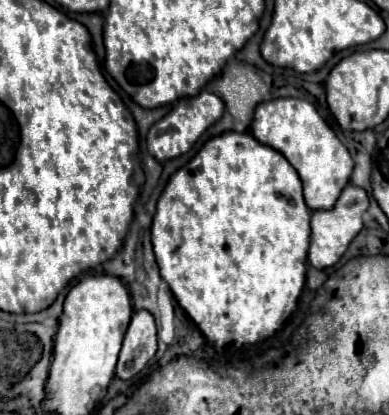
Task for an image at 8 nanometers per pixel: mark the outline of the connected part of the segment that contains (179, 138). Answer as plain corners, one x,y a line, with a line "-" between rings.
201,90
197,96
185,96
183,100
177,100
175,108
163,116
159,122
155,122
147,134
147,150
149,154
159,160
159,162
165,162
165,160
171,160
171,158
177,158
185,152
189,152
189,148
197,142
197,138
209,128
213,126
225,112
225,104
219,96
207,92
207,90

